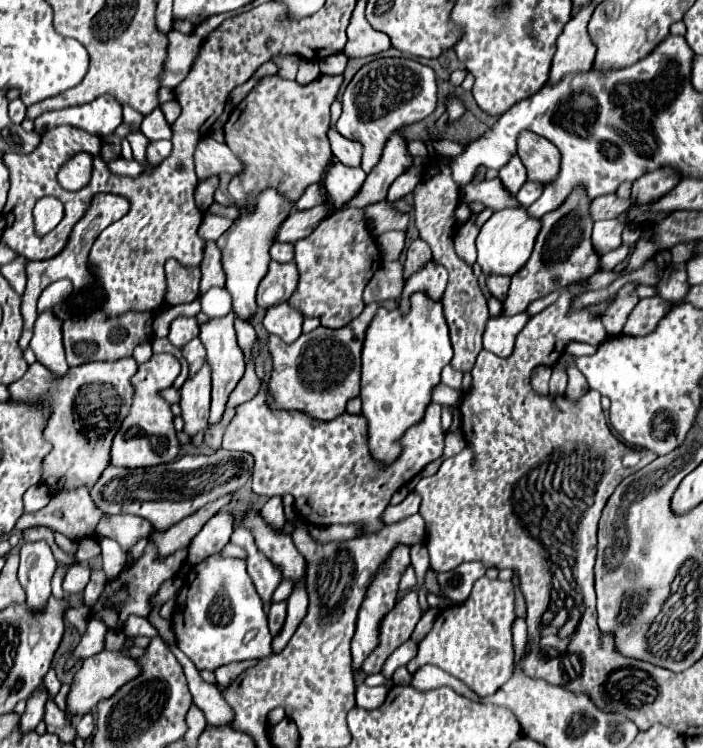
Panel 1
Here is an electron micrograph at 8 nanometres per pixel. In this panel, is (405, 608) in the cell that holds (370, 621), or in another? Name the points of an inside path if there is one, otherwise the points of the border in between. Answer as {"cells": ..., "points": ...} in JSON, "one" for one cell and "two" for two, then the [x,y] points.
{"cells":"two","points":[[362,670],[364,661],[380,644],[380,625],[383,623],[384,617],[387,617],[390,611],[394,609],[399,598]]}

